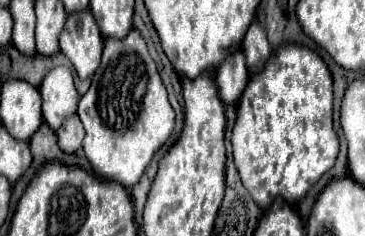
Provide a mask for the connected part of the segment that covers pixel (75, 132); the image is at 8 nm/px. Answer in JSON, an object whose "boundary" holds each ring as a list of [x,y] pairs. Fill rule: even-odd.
{"boundary":[[[77,114],[65,118],[63,126],[57,130],[57,138],[59,138],[59,146],[65,152],[75,152],[81,148],[85,134],[83,134],[83,126],[81,126],[81,120],[77,118]]]}

